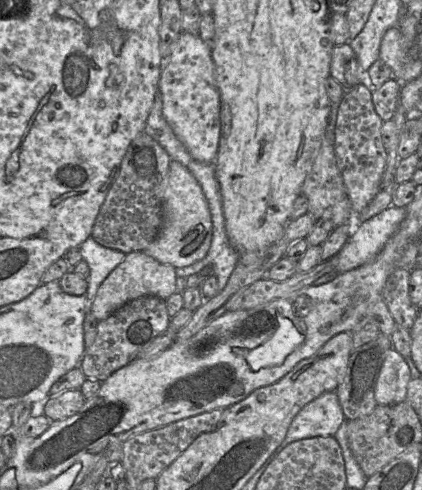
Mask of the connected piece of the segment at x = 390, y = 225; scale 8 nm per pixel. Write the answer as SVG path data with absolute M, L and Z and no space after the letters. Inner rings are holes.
M390 206L372 218L353 223L350 237L331 258L335 272L343 273L372 261L406 216L405 207Z

